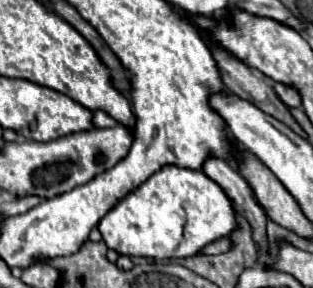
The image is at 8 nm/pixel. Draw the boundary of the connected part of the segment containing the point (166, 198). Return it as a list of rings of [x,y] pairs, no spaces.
[[[167,165],[119,201],[101,221],[99,231],[109,249],[151,259],[193,257],[209,243],[237,231],[235,209],[227,193],[203,171]]]

